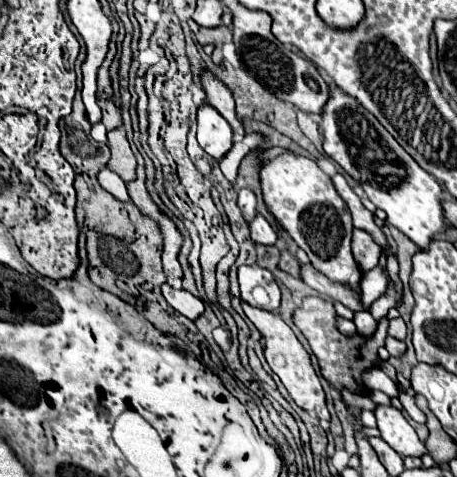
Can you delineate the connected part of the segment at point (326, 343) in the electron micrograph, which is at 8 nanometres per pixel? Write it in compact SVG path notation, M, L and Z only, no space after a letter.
M305 297L301 307L295 309L295 313L293 313L293 323L303 333L313 355L317 357L321 377L325 377L327 383L337 393L341 393L343 389L347 389L351 393L365 393L361 375L363 375L363 371L373 369L379 363L377 349L383 347L383 343L385 343L387 323L389 323L387 319L379 321L379 327L373 333L373 337L361 337L361 335L347 337L337 329L337 313L335 313L335 307L331 301L323 301L321 297Z

